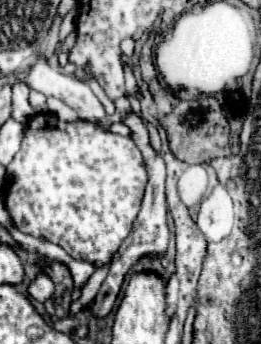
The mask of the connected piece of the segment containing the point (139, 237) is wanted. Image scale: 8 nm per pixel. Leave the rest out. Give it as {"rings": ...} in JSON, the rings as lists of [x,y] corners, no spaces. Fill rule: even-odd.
{"rings":[[[128,114],[128,118],[124,120],[124,124],[132,130],[132,140],[136,142],[136,146],[140,148],[142,156],[144,156],[144,162],[146,162],[146,170],[148,170],[148,186],[146,186],[146,194],[144,194],[144,202],[142,202],[142,210],[138,214],[138,218],[134,220],[134,228],[132,232],[128,234],[128,238],[122,242],[122,246],[118,248],[118,252],[114,254],[112,258],[112,266],[108,270],[108,276],[102,284],[102,288],[98,290],[96,294],[96,300],[90,304],[92,312],[96,316],[108,316],[116,298],[118,298],[118,292],[120,292],[120,286],[122,286],[122,280],[126,276],[126,272],[140,260],[140,256],[144,254],[158,254],[162,256],[168,248],[168,238],[170,238],[170,230],[168,230],[168,210],[166,210],[166,196],[164,196],[164,180],[166,180],[166,168],[164,168],[164,160],[160,158],[160,154],[154,152],[154,148],[150,146],[148,142],[148,132],[144,128],[144,122],[136,116],[136,114]]]}

